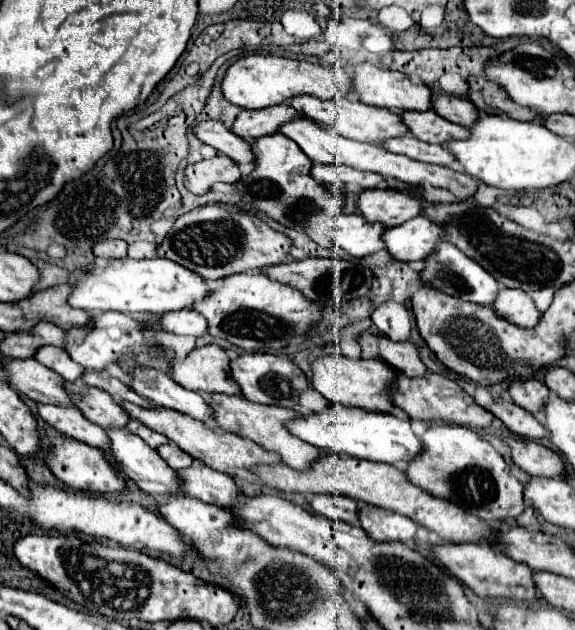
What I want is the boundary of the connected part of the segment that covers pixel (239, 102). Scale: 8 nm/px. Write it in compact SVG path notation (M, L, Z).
M245 56L233 62L225 78L221 82L221 92L227 102L245 108L245 110L261 110L275 104L285 102L297 94L311 94L321 100L329 100L335 96L345 96L351 90L351 76L343 68L325 68L321 64L309 64L279 56Z

